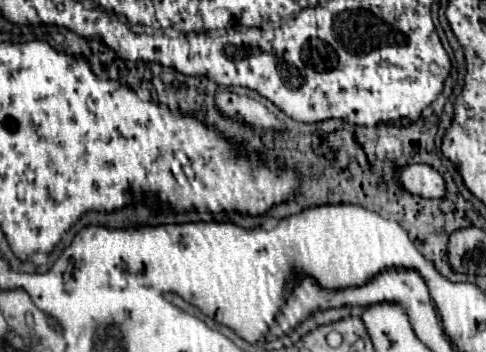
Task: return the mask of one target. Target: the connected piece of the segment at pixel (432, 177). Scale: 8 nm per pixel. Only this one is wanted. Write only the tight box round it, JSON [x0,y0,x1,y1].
[398,164,446,198]

